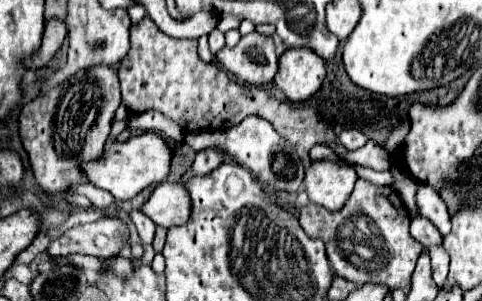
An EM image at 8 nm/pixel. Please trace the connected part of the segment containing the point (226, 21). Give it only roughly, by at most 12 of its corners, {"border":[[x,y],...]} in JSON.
{"border":[[222,16],[216,28],[238,29],[242,20],[236,16]]}

